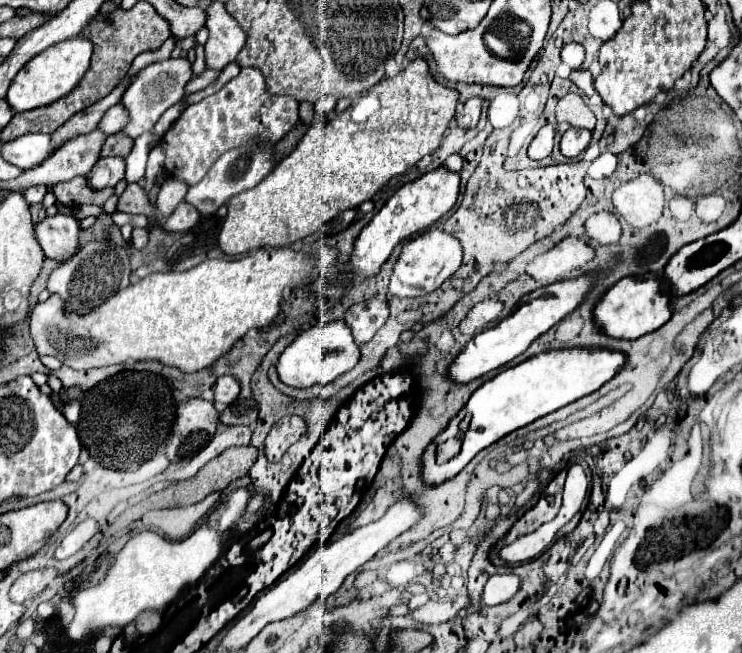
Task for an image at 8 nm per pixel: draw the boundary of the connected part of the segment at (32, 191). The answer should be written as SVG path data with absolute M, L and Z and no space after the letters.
M36 185L36 187L26 189L24 191L24 197L28 199L30 205L34 205L34 203L42 203L42 199L44 199L46 193L48 193L48 187L46 185Z

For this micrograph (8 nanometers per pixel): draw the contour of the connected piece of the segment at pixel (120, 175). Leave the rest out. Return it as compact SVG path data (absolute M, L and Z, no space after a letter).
M102 157L94 165L94 171L88 177L94 189L104 189L104 187L116 187L116 183L124 179L124 173L126 173L126 159Z

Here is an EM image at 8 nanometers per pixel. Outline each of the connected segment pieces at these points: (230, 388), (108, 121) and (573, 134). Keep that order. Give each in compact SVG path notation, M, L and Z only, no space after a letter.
M226 375L226 377L220 377L218 381L216 381L216 385L214 385L214 401L216 403L224 403L224 405L230 405L230 403L234 403L236 399L238 399L238 395L240 395L240 383L234 379L234 377L230 377L230 375Z
M118 103L118 105L110 107L104 113L104 117L102 117L102 121L100 121L98 127L102 127L106 131L106 135L114 135L114 133L124 131L124 127L128 125L128 121L130 121L130 113L126 111L126 107L122 103Z
M568 129L564 135L562 135L562 141L560 141L560 151L564 157L578 157L590 143L590 131L586 129Z

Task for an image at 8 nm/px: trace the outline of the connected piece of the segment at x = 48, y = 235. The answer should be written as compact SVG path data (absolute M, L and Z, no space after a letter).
M56 213L36 225L36 239L46 257L68 261L80 249L80 225L72 215Z

